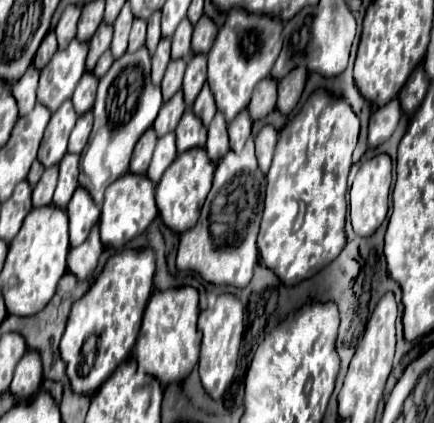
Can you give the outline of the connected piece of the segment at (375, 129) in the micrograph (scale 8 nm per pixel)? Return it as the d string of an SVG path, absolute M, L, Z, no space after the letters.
M393 97L387 105L375 109L369 119L369 145L377 147L385 139L389 139L399 123L399 117L401 117L401 107L397 97Z

